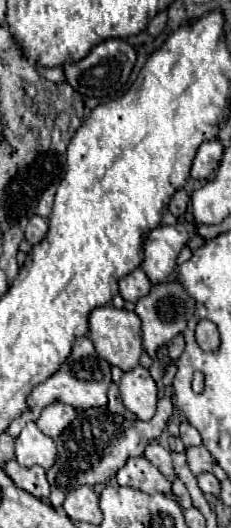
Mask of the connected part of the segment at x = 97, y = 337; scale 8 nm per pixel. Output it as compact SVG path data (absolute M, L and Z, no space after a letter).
M113 305L97 307L89 317L89 339L93 341L97 353L111 365L121 367L123 371L131 371L139 365L143 345L141 345L141 319L135 311L115 309Z

